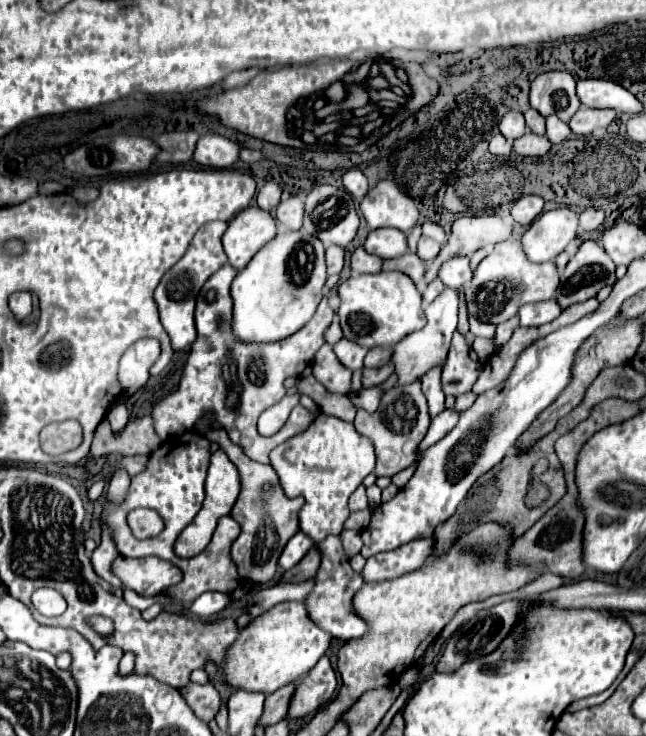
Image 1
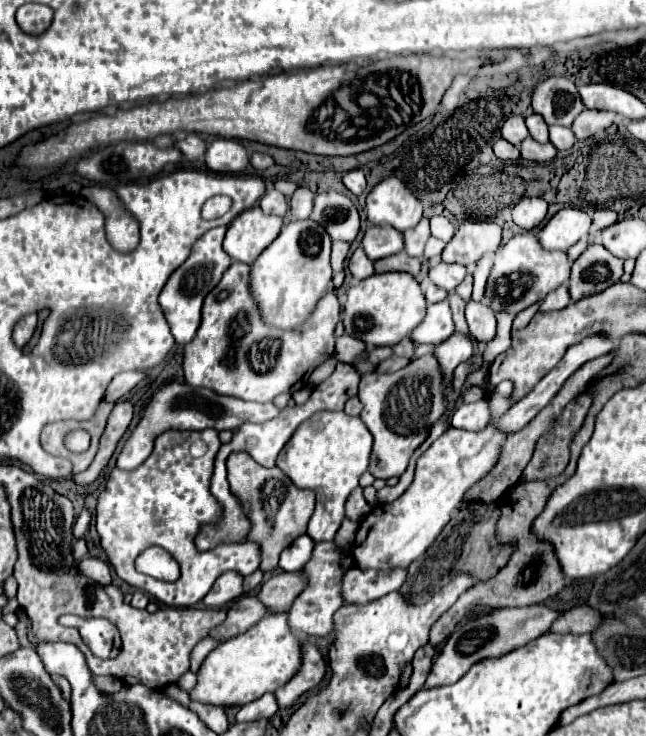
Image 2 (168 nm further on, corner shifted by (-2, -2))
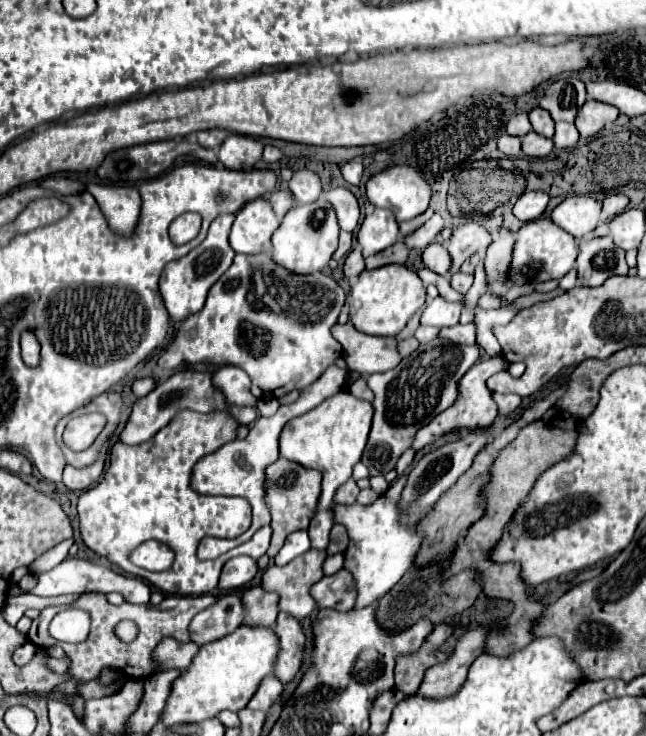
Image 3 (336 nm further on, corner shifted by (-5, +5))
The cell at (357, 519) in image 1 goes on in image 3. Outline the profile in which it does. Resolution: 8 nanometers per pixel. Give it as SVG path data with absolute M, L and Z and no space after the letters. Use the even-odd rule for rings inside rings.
M335 523L333 529L331 529L331 545L327 549L329 555L335 555L335 553L343 553L347 547L347 531L343 525Z

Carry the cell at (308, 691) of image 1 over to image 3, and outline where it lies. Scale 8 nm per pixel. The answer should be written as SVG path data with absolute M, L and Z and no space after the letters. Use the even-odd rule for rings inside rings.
M285 611L279 613L273 631L279 639L279 657L273 667L273 673L281 679L281 683L289 683L301 667L305 635L301 631L299 621L291 615L285 615Z

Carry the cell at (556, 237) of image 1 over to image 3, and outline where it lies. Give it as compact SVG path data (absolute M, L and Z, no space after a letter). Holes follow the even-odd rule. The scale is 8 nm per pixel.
M591 195L567 197L553 209L551 219L567 233L581 239L597 227L601 219L601 201Z

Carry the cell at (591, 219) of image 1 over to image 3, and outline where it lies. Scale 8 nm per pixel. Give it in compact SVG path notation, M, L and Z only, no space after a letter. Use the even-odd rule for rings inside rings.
M614 193L607 196L602 202L602 219L611 220L624 211L629 203L629 197L623 193Z

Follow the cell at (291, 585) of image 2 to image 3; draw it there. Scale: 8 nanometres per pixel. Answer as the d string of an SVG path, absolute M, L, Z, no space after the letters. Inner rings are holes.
M251 587L243 593L243 603L245 603L245 619L243 625L251 627L261 627L261 625L275 625L279 607L277 607L277 595L267 593L261 587Z

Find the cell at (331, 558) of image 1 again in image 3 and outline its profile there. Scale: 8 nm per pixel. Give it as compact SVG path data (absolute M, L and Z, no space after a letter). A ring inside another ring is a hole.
M311 549L309 553L293 559L293 563L287 563L283 567L267 567L263 571L261 587L279 595L281 611L291 613L297 619L303 619L317 609L317 603L311 597L309 589L323 577L321 565L325 557L325 551Z

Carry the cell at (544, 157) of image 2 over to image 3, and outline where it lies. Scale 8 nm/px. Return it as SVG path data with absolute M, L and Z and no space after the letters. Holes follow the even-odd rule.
M535 131L527 133L523 139L523 153L529 155L529 157L547 157L553 149L553 141L543 137L543 135L537 135Z

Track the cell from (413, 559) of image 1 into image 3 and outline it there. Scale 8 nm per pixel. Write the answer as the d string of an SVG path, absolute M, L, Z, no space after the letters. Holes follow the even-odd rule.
M345 569L331 577L319 579L311 587L313 599L317 599L319 609L335 609L335 611L351 611L355 605L355 583L353 575Z

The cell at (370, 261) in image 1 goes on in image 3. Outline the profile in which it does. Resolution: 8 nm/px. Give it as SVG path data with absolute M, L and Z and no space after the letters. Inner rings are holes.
M355 247L349 255L347 255L347 259L345 259L345 265L343 265L343 271L345 271L345 277L347 279L355 279L355 277L359 277L359 273L365 269L365 263L363 263L363 255L361 255L361 249L359 247Z

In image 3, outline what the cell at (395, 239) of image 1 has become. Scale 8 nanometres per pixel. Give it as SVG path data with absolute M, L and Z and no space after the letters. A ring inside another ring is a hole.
M375 209L371 215L365 217L359 233L357 243L361 245L363 257L375 255L385 247L391 247L399 239L399 225L395 221L393 211Z

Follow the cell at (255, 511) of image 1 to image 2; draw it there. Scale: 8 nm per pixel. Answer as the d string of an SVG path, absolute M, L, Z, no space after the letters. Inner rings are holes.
M246 452L230 454L228 482L232 494L240 500L242 510L252 524L246 540L260 546L260 556L262 556L260 570L268 576L276 570L280 552L288 548L294 542L294 538L306 532L306 524L314 512L314 492L296 488L282 470L278 470L276 466L264 468L258 462L254 462Z

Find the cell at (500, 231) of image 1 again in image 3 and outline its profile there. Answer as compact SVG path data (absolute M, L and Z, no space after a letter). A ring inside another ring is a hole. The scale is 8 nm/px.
M467 221L467 223L459 225L453 231L453 235L449 239L449 247L447 247L449 255L451 255L451 261L453 261L451 275L457 273L459 267L463 265L463 261L469 259L475 251L487 249L491 239L493 239L491 233L485 227L481 227L479 223L475 223L475 221Z

